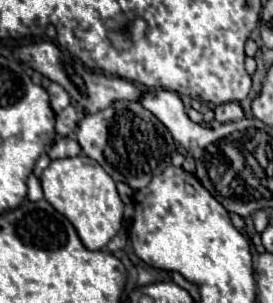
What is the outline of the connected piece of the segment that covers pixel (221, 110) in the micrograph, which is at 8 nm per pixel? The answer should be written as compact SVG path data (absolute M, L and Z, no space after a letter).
M230 102L230 104L218 104L214 108L214 118L218 122L234 122L234 120L240 120L244 116L242 108L238 102Z

